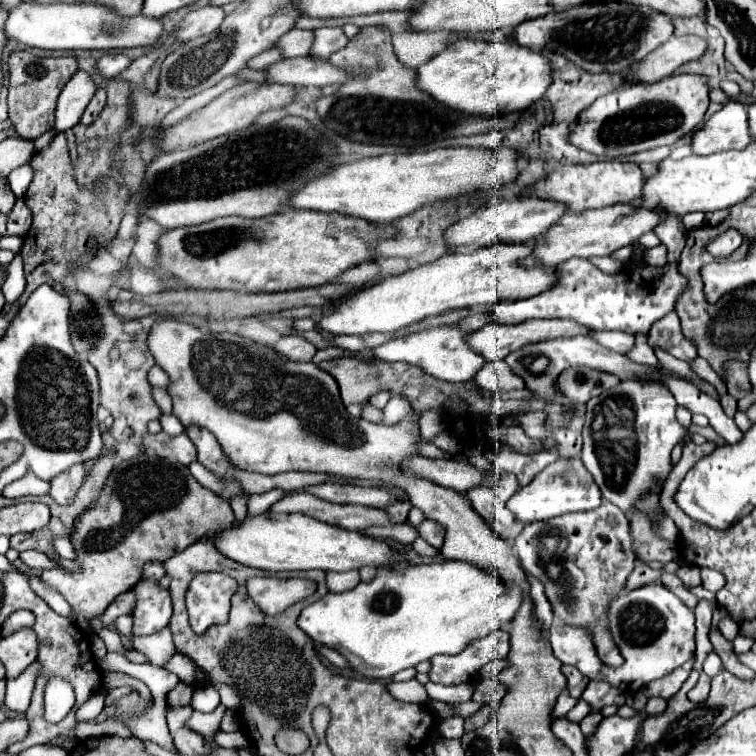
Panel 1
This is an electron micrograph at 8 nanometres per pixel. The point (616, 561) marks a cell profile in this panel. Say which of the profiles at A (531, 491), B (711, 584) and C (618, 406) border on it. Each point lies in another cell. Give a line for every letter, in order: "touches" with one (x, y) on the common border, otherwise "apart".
A: touches (562, 514)
B: apart
C: touches (616, 505)

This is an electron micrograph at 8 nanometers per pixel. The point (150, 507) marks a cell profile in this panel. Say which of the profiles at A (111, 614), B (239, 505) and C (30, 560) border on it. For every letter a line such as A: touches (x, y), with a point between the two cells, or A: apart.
A: touches (111, 602)
B: touches (232, 511)
C: touches (47, 569)

